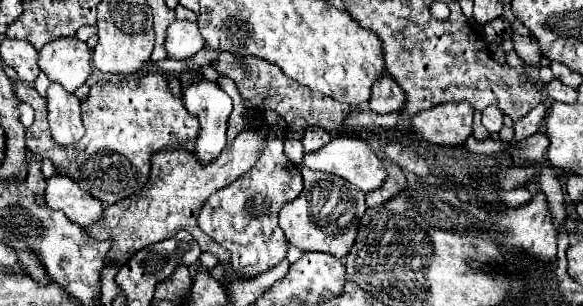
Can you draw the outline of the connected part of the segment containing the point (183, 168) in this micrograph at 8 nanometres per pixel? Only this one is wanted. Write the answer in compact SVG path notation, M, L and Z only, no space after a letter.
M277 126L271 130L241 132L231 144L225 146L221 156L207 168L201 168L201 164L197 164L193 152L189 152L185 148L153 154L151 176L149 176L149 182L145 184L145 188L131 198L125 198L113 206L105 206L103 218L83 228L95 240L107 240L107 238L111 240L111 250L105 256L105 264L113 264L119 268L121 264L125 264L125 260L129 260L141 248L161 242L165 238L171 238L179 230L187 230L189 234L193 234L193 238L197 240L197 244L201 246L203 252L213 252L221 262L227 262L225 250L217 242L213 242L207 234L203 234L201 228L197 226L197 216L199 216L199 210L203 208L207 196L211 196L213 192L221 190L227 184L235 182L241 174L245 174L255 164L261 148L265 146L267 132L273 132L273 136L285 138L285 130L277 128Z

